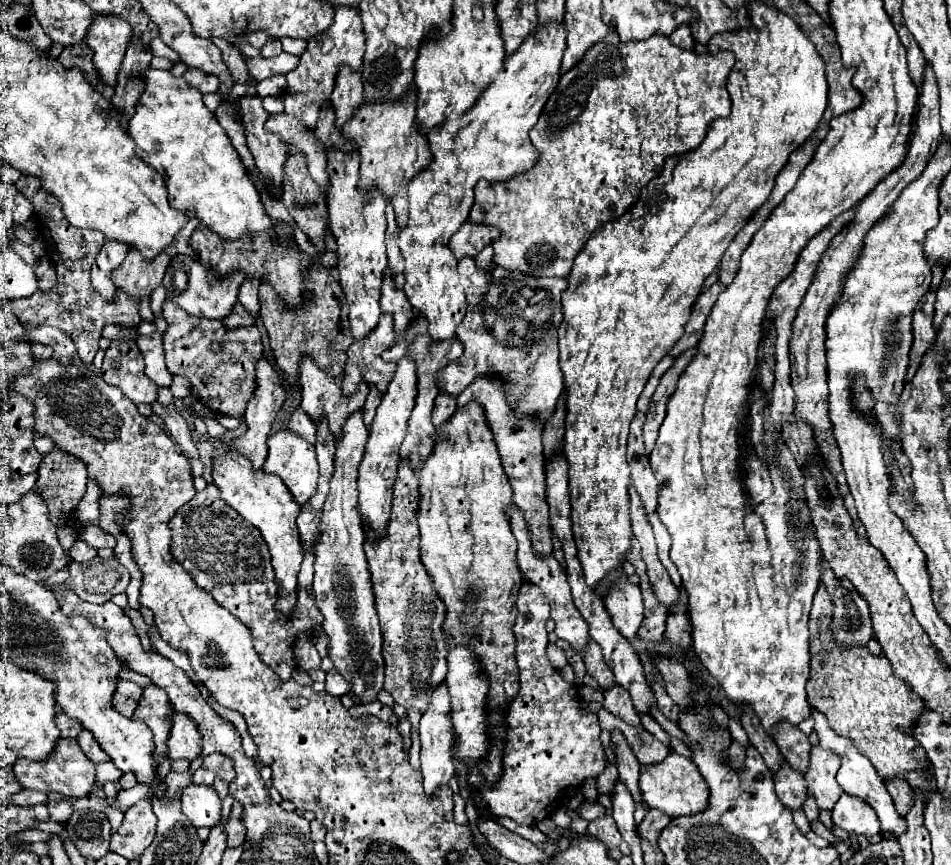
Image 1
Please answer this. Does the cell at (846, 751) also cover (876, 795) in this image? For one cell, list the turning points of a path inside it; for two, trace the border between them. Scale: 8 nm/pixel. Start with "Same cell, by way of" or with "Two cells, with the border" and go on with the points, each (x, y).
Same cell, by way of (875, 785)

